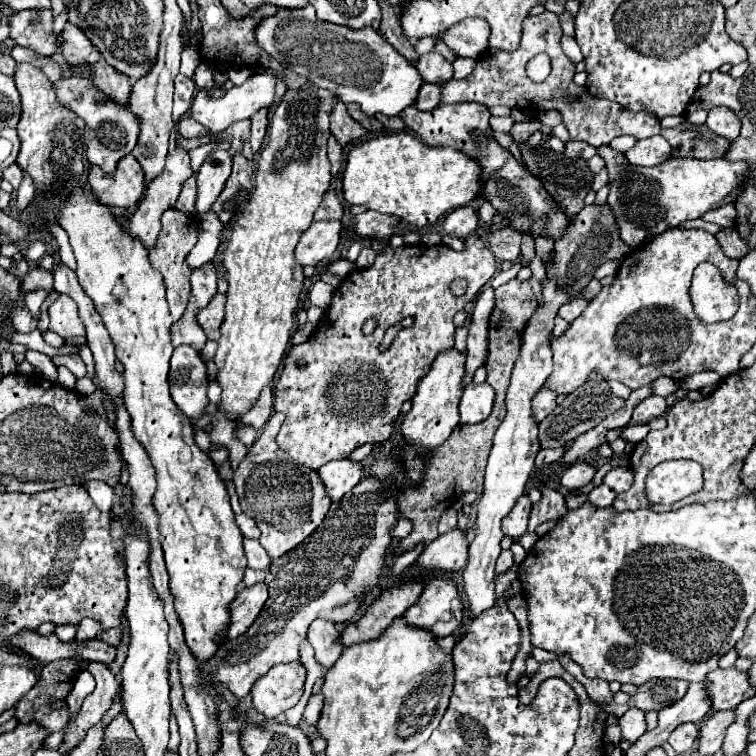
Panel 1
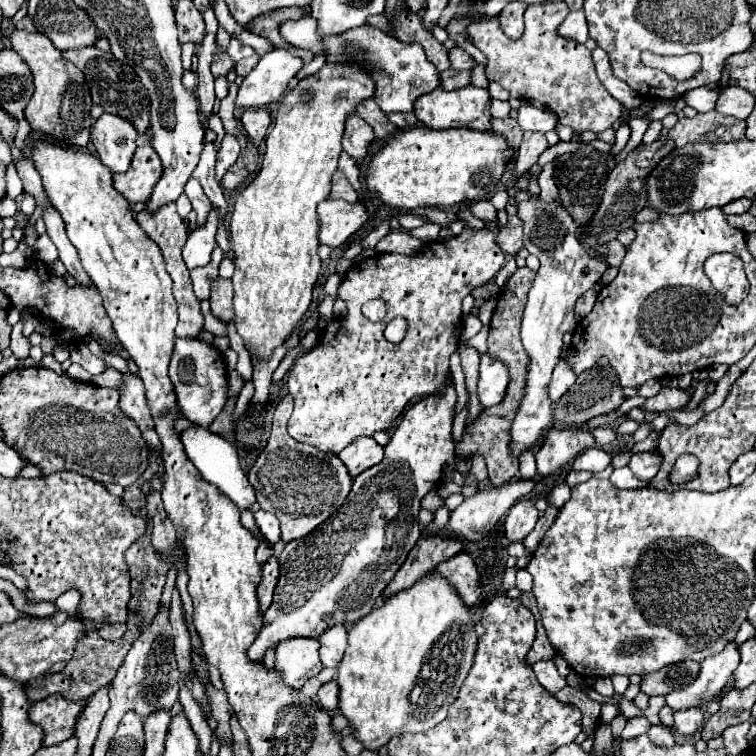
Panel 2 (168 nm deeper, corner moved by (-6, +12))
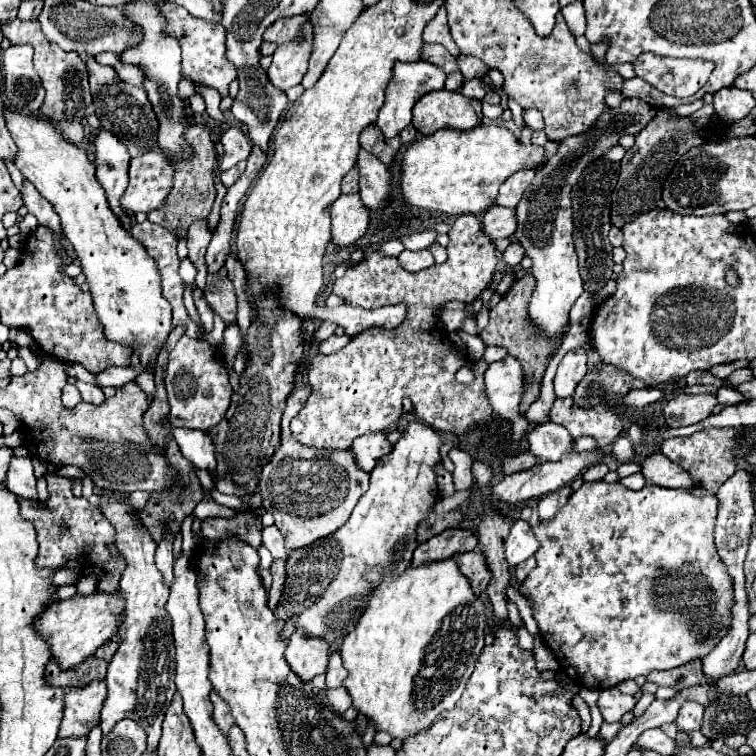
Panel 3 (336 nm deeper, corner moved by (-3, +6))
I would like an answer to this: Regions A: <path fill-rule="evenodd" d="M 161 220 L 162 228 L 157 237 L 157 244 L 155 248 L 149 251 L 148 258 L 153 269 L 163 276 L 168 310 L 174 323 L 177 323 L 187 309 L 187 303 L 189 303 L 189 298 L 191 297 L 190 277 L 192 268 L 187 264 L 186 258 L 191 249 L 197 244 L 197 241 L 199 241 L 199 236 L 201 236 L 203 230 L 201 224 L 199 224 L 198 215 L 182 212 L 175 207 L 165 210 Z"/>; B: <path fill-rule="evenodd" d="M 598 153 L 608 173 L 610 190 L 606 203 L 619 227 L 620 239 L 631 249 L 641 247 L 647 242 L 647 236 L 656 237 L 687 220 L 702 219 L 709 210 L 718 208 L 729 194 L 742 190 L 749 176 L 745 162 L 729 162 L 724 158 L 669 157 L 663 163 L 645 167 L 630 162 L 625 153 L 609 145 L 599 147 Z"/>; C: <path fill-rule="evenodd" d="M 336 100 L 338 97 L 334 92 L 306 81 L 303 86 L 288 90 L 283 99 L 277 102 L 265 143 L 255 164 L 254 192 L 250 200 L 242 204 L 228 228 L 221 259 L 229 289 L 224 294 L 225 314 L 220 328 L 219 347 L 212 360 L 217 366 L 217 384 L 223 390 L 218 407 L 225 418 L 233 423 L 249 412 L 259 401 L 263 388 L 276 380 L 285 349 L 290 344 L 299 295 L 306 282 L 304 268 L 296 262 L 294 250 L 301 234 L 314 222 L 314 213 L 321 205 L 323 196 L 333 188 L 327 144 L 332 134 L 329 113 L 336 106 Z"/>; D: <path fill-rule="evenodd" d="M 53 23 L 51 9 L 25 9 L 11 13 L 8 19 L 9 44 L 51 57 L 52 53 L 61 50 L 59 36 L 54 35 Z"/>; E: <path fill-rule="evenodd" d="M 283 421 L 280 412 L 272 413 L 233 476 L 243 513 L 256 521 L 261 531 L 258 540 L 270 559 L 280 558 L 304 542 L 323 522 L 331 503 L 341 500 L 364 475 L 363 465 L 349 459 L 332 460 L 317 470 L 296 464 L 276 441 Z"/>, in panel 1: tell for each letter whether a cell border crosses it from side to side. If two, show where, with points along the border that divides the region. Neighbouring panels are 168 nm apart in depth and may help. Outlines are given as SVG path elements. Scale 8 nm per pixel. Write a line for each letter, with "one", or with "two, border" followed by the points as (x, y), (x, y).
A: one
B: one
C: one
D: one
E: two, border (316, 470), (324, 493), (332, 501)

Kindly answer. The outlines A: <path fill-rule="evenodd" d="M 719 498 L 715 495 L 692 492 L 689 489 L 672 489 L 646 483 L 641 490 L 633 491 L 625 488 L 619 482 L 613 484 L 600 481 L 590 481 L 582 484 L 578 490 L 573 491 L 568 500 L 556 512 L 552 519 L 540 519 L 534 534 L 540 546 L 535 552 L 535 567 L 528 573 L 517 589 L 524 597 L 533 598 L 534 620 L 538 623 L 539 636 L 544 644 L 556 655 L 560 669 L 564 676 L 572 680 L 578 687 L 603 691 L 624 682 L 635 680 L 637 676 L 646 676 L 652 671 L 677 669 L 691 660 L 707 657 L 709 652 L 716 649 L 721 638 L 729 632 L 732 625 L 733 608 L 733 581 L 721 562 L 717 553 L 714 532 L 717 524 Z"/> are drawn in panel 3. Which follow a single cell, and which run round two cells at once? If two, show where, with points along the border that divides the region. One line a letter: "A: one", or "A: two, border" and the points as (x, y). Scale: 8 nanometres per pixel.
A: one

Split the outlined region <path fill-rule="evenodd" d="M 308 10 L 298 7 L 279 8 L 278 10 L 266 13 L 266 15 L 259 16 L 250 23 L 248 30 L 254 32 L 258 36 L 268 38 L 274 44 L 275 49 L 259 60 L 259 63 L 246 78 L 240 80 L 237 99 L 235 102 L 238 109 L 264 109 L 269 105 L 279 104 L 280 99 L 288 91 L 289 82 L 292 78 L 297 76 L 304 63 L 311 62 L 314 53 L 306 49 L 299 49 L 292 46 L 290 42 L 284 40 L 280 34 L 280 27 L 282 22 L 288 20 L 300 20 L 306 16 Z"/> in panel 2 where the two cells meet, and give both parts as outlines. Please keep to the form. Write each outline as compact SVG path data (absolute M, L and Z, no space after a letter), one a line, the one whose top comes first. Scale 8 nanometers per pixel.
M298 7L279 8L278 10L259 16L250 23L248 30L254 32L258 36L268 38L269 41L277 48L286 48L304 60L304 63L311 62L314 53L306 49L299 49L292 46L290 42L284 40L280 34L282 22L288 20L300 20L306 16L308 10Z
M277 48L262 56L259 63L246 78L240 80L237 99L238 109L264 109L269 105L279 104L280 99L288 91L289 82L303 68L304 60L286 48Z

